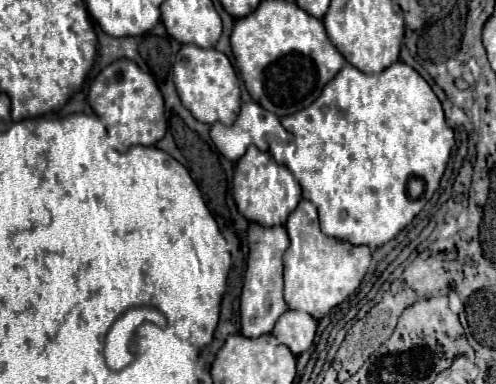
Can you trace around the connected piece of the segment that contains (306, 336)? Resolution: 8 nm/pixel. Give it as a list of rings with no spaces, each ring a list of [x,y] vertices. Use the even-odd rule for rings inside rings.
[[[288,310],[278,318],[272,334],[280,344],[288,346],[294,356],[300,356],[314,342],[316,320],[306,312]]]

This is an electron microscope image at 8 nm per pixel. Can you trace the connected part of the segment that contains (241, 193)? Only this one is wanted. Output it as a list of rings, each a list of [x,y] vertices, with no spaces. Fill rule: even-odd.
[[[250,146],[248,152],[244,154],[244,158],[240,158],[236,162],[232,186],[234,186],[232,192],[234,192],[238,212],[246,220],[256,222],[260,226],[268,226],[268,228],[284,226],[288,214],[298,206],[298,202],[302,198],[300,184],[296,182],[292,172],[286,166],[276,164],[268,152],[256,150],[256,146]]]

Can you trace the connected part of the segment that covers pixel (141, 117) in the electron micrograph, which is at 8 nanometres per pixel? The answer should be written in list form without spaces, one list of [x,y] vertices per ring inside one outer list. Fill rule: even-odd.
[[[116,60],[104,68],[90,86],[88,104],[100,120],[104,120],[106,130],[116,136],[122,146],[154,146],[168,126],[164,112],[164,98],[148,72],[142,72],[130,60]]]

